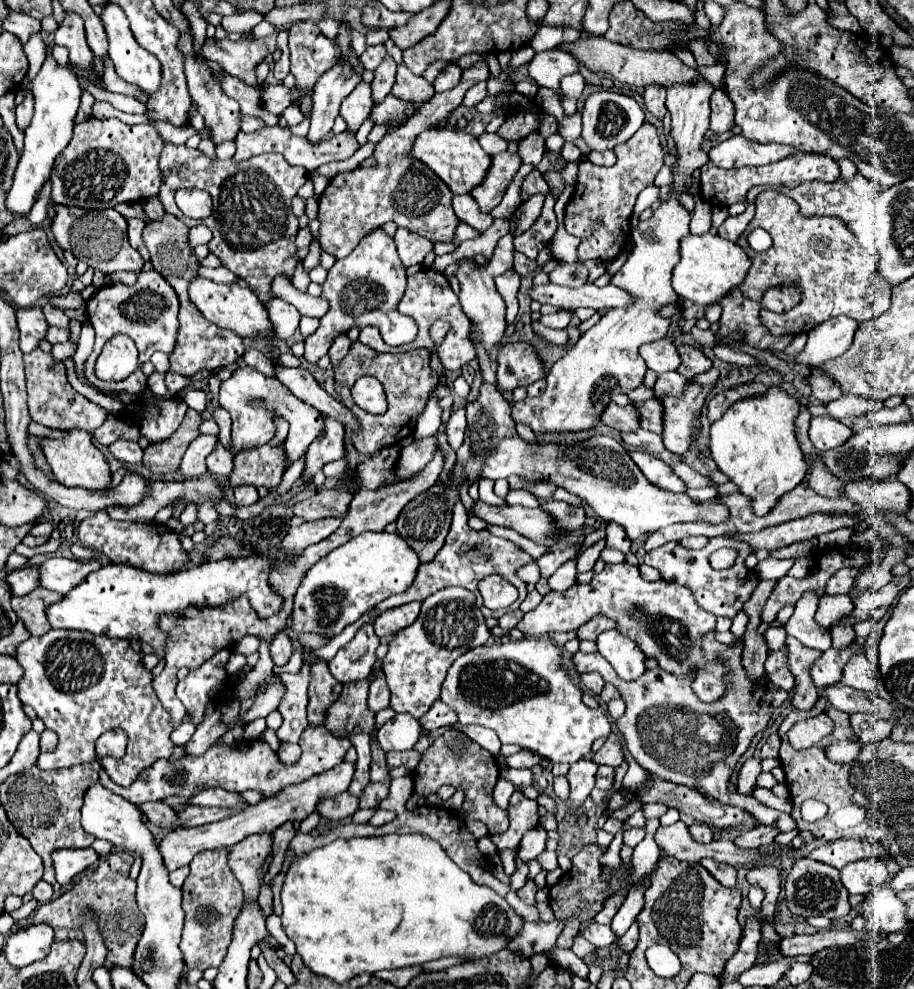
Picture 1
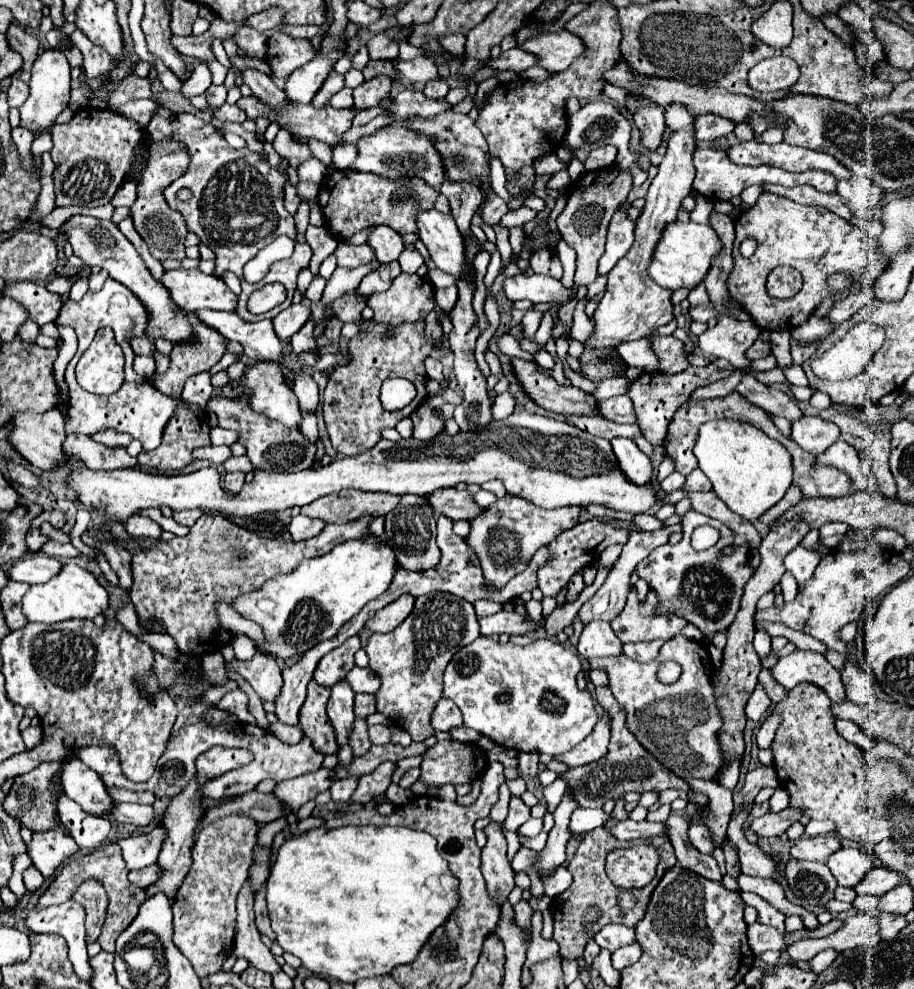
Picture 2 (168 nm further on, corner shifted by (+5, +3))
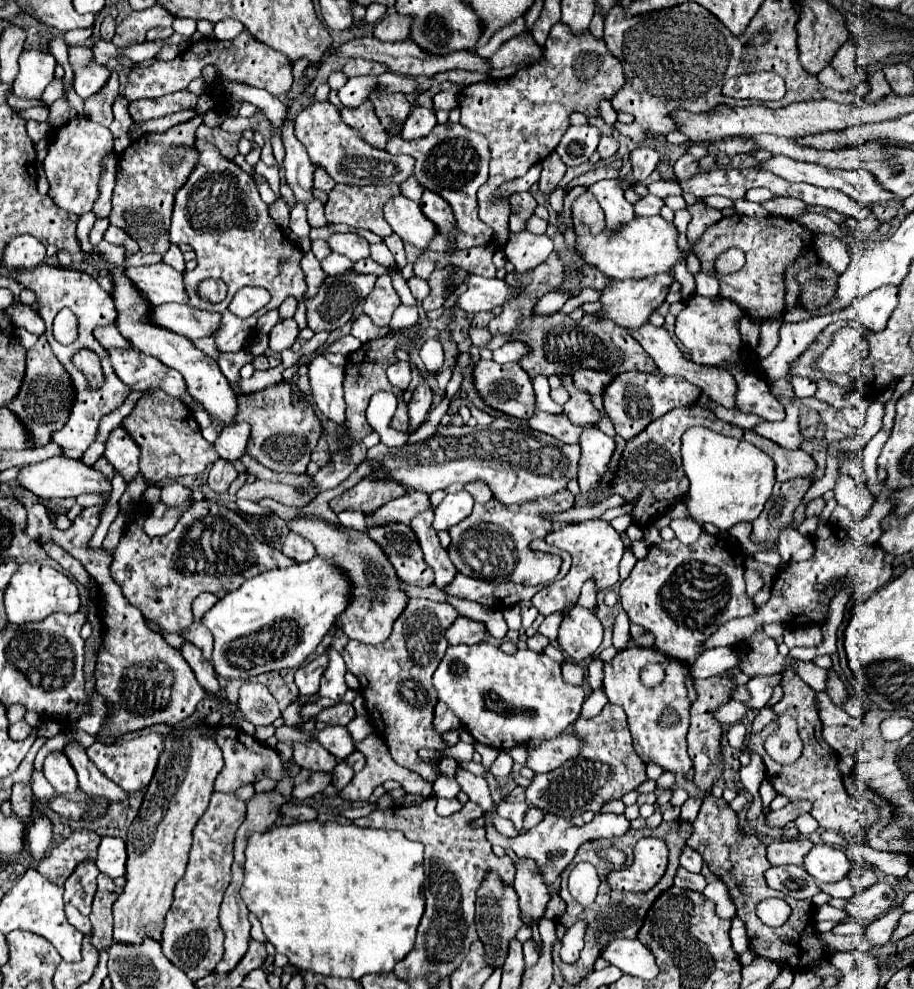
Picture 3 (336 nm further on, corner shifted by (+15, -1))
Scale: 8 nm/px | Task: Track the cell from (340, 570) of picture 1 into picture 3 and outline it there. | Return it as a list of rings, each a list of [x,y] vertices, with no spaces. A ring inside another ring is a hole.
[[[321,555],[287,569],[259,573],[219,599],[201,621],[215,637],[215,673],[227,679],[247,679],[267,671],[299,667],[337,623],[351,597],[349,575]]]

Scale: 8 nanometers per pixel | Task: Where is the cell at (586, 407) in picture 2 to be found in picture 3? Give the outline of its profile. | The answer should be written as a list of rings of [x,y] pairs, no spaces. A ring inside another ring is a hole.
[[[481,359],[475,365],[473,377],[475,377],[477,391],[481,393],[485,403],[491,405],[493,409],[503,411],[503,413],[507,413],[511,417],[517,417],[517,419],[529,419],[535,413],[533,383],[531,383],[531,377],[527,375],[527,371],[521,369],[519,363],[505,363],[505,365],[501,365],[501,363],[495,363],[495,361]]]

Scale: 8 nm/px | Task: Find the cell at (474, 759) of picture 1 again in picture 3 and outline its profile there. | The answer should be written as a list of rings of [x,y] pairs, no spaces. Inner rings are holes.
[[[489,871],[477,891],[477,915],[475,915],[475,923],[477,923],[477,935],[481,941],[485,941],[487,947],[487,957],[489,957],[489,965],[499,967],[505,961],[505,953],[507,953],[507,945],[509,939],[515,937],[517,929],[523,925],[519,919],[519,905],[517,905],[517,893],[513,891],[513,887],[509,887],[507,883],[503,883],[503,879]]]

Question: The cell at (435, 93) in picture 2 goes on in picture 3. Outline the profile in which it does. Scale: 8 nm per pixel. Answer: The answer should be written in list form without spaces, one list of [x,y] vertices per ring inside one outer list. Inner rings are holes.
[[[417,105],[415,109],[411,109],[405,125],[403,125],[403,135],[407,139],[417,139],[417,137],[425,137],[433,125],[437,123],[435,113],[431,109],[425,109],[421,105]]]

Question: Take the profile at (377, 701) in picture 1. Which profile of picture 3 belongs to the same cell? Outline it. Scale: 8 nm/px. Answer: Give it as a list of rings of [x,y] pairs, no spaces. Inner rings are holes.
[[[337,703],[333,707],[323,709],[315,719],[327,725],[347,725],[355,717],[355,709],[351,703]]]

